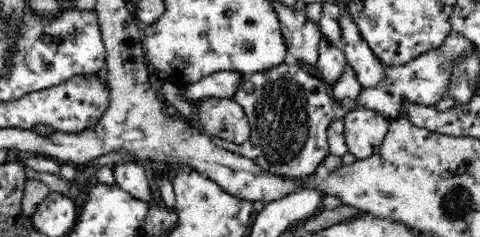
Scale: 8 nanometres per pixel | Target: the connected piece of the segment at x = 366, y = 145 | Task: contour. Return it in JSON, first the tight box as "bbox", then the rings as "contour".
{"bbox":[345,110,391,160],"contour":[[[355,110],[347,114],[345,118],[345,144],[351,154],[355,154],[357,160],[365,160],[369,156],[375,156],[389,132],[391,120],[383,118],[375,110]]]}

